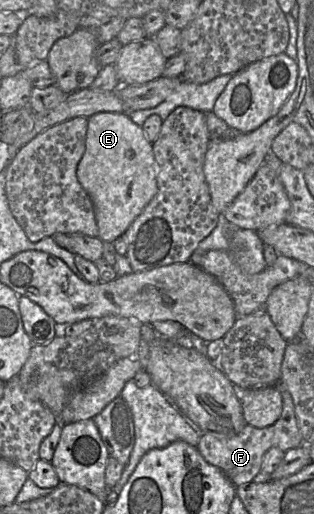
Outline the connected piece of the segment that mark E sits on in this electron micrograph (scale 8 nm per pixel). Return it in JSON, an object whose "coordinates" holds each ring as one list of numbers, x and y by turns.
{"coordinates":[[100,112,88,117,86,149,76,174,93,202,98,237,104,242,123,235,158,190,152,143,128,113]]}

